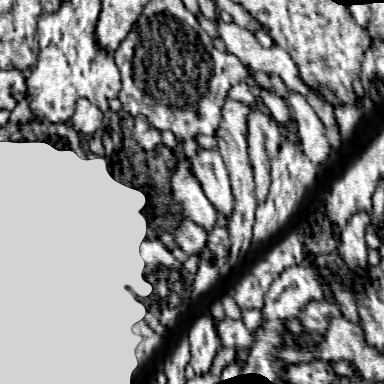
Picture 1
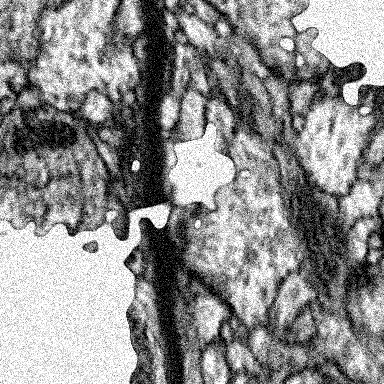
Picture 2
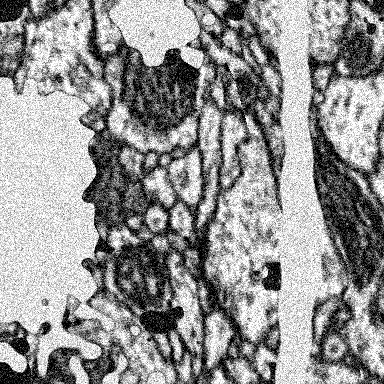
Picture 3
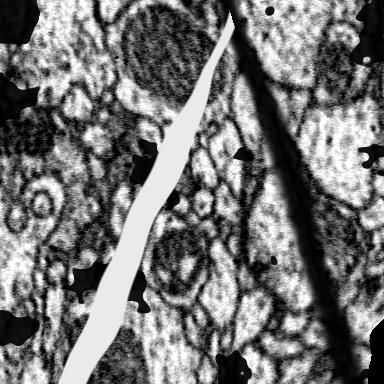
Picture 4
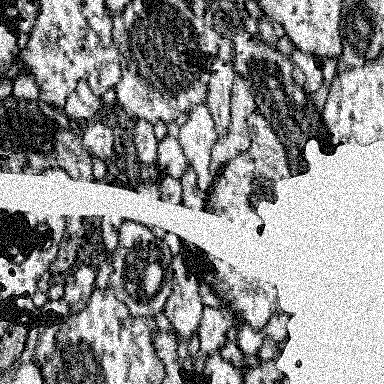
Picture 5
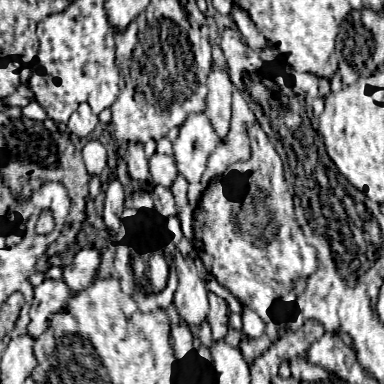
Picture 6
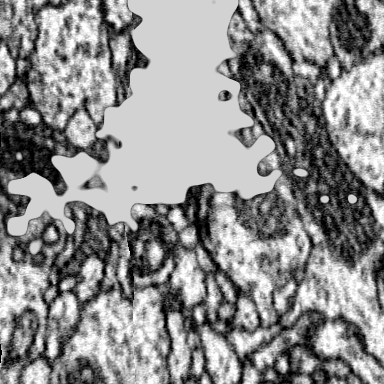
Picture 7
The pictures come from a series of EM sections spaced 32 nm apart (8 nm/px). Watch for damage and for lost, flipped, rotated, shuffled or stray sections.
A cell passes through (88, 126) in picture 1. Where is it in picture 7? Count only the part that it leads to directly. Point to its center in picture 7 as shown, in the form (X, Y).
(81, 131)

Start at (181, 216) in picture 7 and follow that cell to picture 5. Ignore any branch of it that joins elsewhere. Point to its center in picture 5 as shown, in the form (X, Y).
(172, 239)

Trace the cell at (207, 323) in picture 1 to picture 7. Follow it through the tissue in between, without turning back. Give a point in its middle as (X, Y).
(222, 364)

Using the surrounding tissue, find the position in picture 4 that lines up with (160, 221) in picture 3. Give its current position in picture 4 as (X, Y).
(207, 205)

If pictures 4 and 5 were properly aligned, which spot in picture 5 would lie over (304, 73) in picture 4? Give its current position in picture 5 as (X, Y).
(329, 41)

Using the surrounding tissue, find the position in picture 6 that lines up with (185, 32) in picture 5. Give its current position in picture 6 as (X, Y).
(184, 45)

